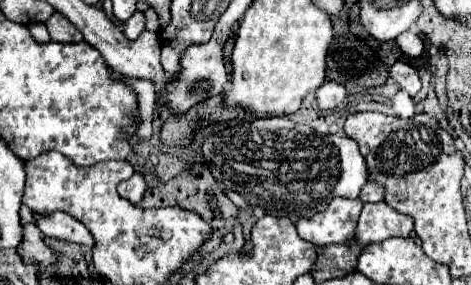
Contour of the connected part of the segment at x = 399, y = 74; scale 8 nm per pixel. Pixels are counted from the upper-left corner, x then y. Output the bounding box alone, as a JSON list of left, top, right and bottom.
[389,61,421,97]

